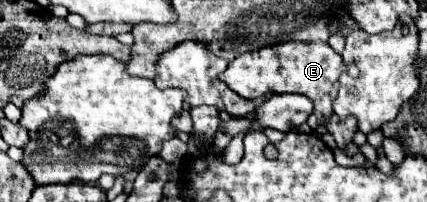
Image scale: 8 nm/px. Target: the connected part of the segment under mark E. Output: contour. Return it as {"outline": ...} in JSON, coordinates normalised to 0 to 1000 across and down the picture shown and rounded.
{"outline":[[[660,208],[646,228],[623,228],[614,248],[590,248],[557,277],[534,337],[515,366],[515,396],[529,406],[567,485],[614,485],[628,465],[712,465],[735,505],[735,535],[754,574],[778,564],[778,495],[796,436],[796,366],[806,347],[801,277],[787,267],[763,208]]]}

